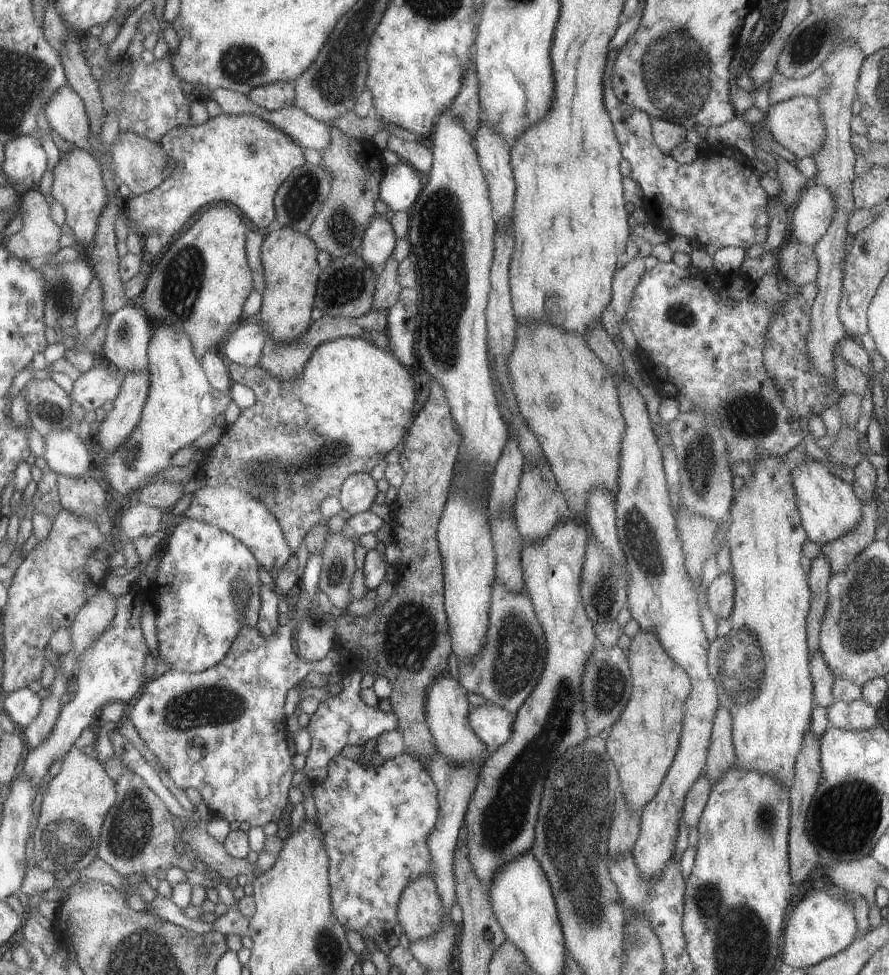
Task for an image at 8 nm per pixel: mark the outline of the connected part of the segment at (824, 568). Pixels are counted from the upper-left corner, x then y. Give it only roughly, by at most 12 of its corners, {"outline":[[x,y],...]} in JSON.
{"outline":[[823,555],[810,560],[807,650],[818,646],[821,618],[828,602],[829,562]]}

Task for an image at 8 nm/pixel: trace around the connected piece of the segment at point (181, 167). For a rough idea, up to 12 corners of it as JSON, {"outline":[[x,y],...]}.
{"outline":[[253,114],[175,127],[175,162],[121,201],[128,228],[169,236],[229,202],[261,230],[301,146]]}

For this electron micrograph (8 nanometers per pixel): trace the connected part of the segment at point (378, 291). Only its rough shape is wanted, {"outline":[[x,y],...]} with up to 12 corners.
{"outline":[[397,260],[377,271],[371,312],[389,310],[400,291]]}

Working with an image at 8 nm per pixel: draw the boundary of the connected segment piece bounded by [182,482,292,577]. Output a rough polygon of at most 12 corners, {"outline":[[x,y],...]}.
{"outline":[[216,482],[182,516],[236,538],[271,577],[292,555],[273,514]]}

